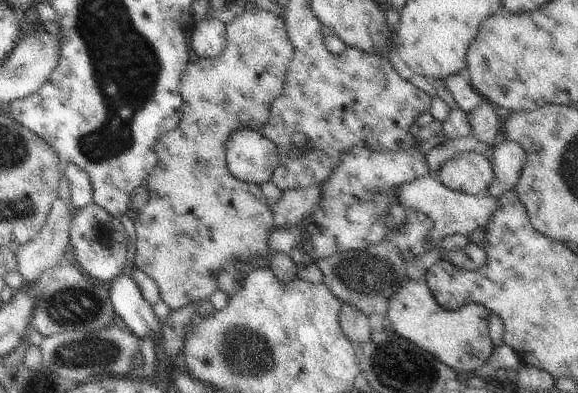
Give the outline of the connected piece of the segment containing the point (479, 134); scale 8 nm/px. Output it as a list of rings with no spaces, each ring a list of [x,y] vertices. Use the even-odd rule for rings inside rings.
[[[483,98],[477,108],[467,114],[467,120],[471,127],[470,134],[485,144],[491,145],[498,142],[502,136],[502,123],[499,119],[491,102]]]

